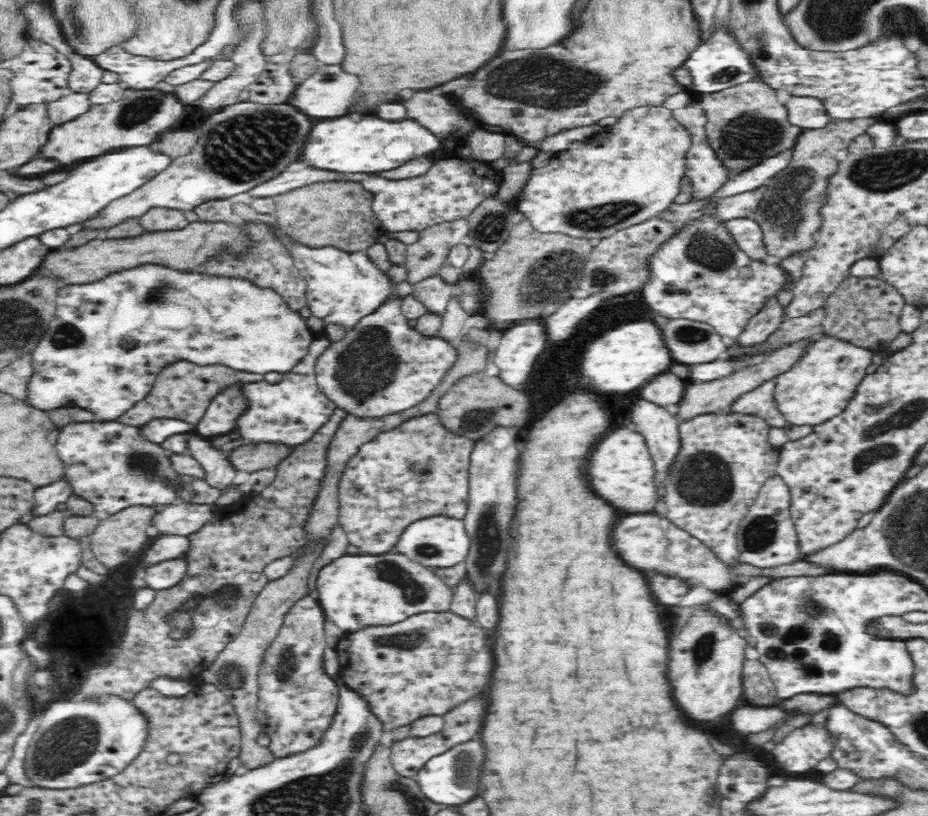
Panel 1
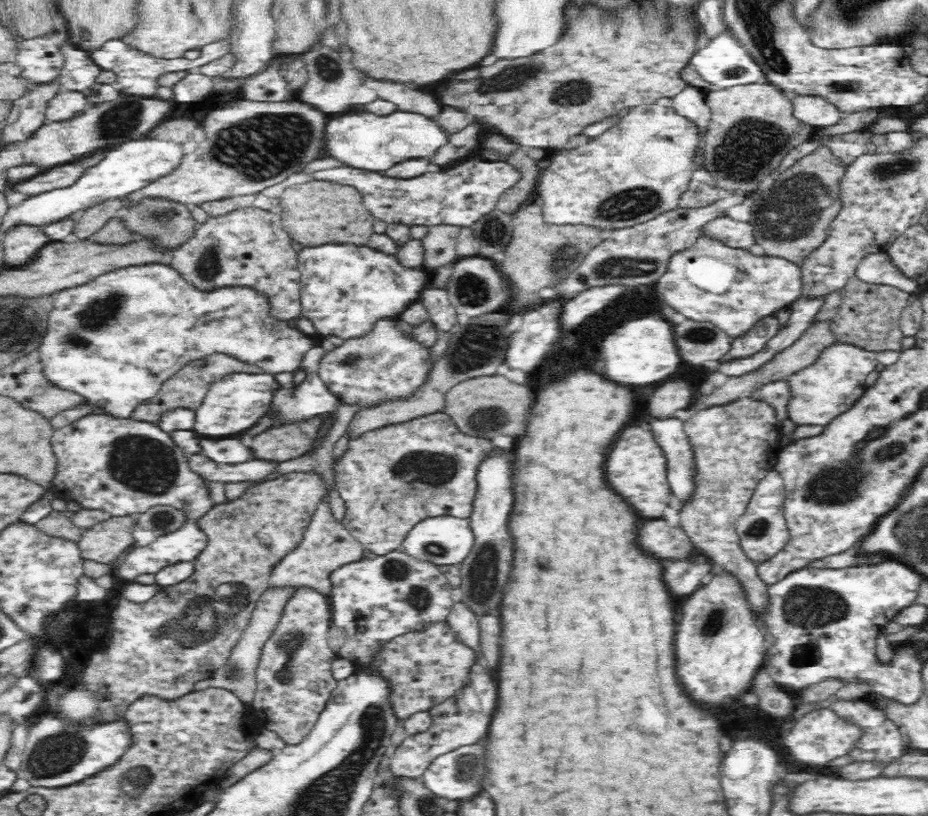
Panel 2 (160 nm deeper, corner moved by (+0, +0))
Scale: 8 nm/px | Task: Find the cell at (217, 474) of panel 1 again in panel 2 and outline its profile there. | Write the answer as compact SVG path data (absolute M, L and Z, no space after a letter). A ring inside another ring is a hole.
M204 438L204 440L200 440L199 444L200 451L202 451L200 453L216 464L234 466L234 464L244 464L244 462L252 460L246 442L238 442L238 440L230 440L230 438L226 438L226 440Z

